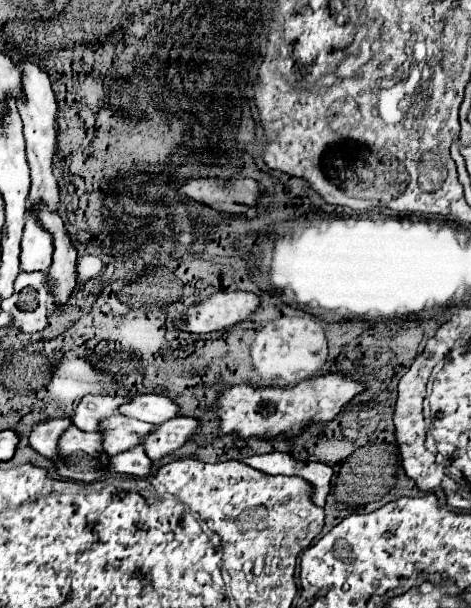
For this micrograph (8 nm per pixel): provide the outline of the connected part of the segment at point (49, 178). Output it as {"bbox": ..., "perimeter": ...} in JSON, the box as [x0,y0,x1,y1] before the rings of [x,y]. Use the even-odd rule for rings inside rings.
{"bbox":[17,59,59,211],"perimeter":[[[21,59],[17,63],[21,71],[21,87],[23,87],[23,97],[17,99],[17,109],[23,119],[23,135],[25,135],[25,145],[27,145],[27,161],[31,167],[31,193],[29,193],[29,203],[45,201],[49,208],[57,211],[59,205],[59,185],[53,175],[53,155],[57,149],[57,103],[55,95],[51,89],[49,75],[29,59]]]}

